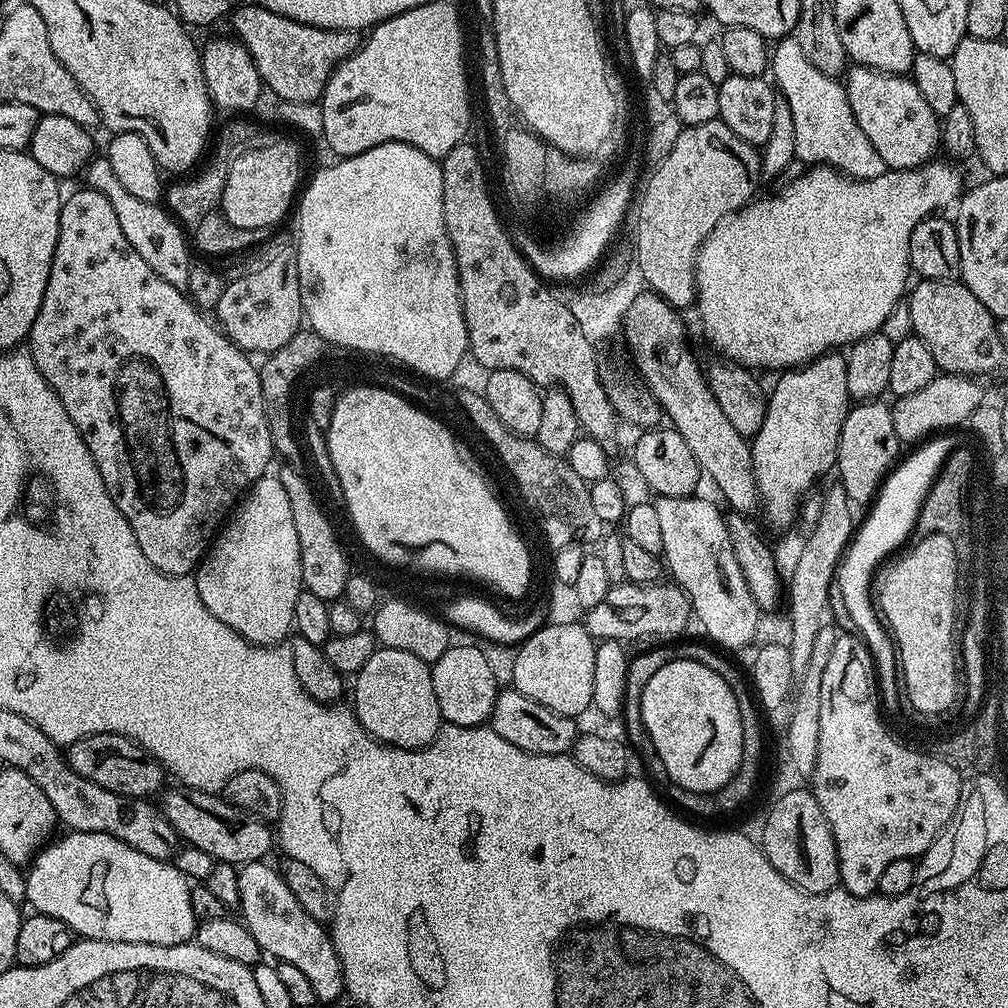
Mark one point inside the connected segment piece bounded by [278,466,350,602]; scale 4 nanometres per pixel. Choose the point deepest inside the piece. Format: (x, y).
(324, 570)

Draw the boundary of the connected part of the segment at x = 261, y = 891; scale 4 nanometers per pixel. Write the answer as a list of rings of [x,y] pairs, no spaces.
[[[267,861],[246,863],[239,867],[238,907],[241,919],[258,942],[261,951],[281,963],[297,966],[310,979],[317,1001],[330,1002],[345,993],[344,975],[332,938],[325,925],[314,918],[298,903],[284,877]]]

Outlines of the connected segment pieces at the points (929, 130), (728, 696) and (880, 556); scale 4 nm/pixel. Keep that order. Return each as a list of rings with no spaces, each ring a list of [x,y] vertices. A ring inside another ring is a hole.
[[[852,66],[846,72],[846,87],[850,110],[854,110],[854,118],[858,126],[862,126],[866,138],[870,138],[874,150],[878,150],[885,169],[919,168],[921,164],[929,163],[937,155],[941,147],[940,120],[934,114],[934,110],[926,106],[922,94],[918,94],[918,86],[914,86],[914,82],[907,75],[892,76],[888,72],[876,72],[873,68]]]
[[[671,660],[666,666],[662,666],[656,674],[646,684],[641,692],[641,716],[645,729],[648,732],[650,742],[654,742],[654,750],[664,767],[664,775],[677,788],[684,788],[686,791],[716,793],[733,783],[736,778],[736,772],[739,769],[739,763],[742,762],[742,721],[738,710],[738,701],[734,698],[734,693],[730,686],[711,669],[709,664],[703,660]]]
[[[936,434],[925,439],[919,447],[912,450],[917,450],[917,452],[910,453],[908,457],[905,455],[884,477],[884,482],[880,485],[876,499],[871,505],[870,511],[872,513],[865,518],[861,528],[859,525],[855,529],[848,551],[845,552],[844,559],[841,560],[840,567],[836,570],[834,584],[838,589],[838,596],[840,592],[840,600],[844,603],[844,608],[848,611],[853,626],[857,628],[853,629],[865,644],[882,646],[882,640],[885,640],[889,635],[874,607],[874,577],[881,565],[897,551],[895,548],[908,535],[913,535],[922,502],[926,498],[930,486],[936,481],[936,475],[940,472],[940,467],[944,465],[944,459],[952,453],[954,441],[948,436],[951,435]],[[872,575],[874,575],[873,580]]]

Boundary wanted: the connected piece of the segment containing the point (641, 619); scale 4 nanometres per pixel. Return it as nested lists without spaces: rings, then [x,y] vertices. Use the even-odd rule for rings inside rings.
[[[675,582],[655,584],[612,584],[598,606],[583,613],[582,623],[593,640],[640,640],[643,636],[676,636],[693,619],[692,603]]]

